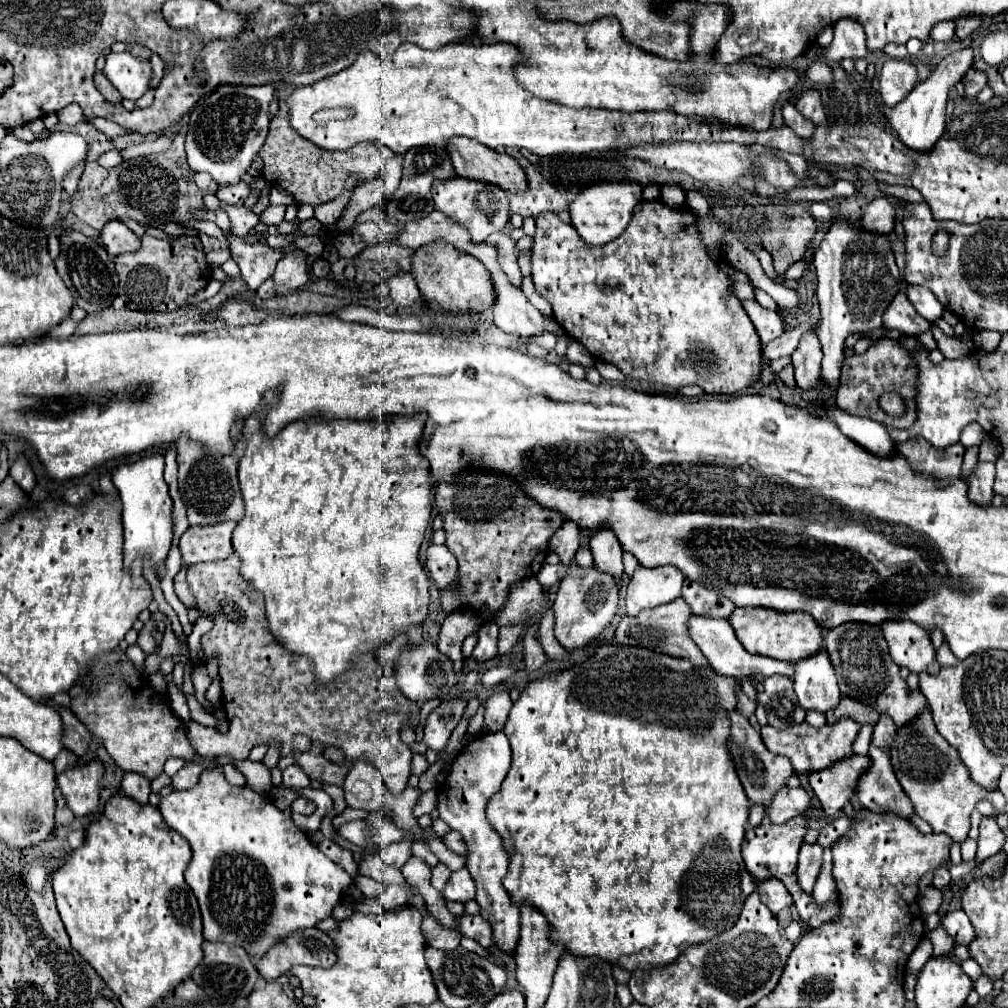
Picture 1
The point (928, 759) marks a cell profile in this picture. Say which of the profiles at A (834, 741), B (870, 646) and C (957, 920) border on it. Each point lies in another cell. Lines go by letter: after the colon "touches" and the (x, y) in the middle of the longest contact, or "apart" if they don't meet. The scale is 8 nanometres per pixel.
A: apart
B: touches (913, 721)
C: apart

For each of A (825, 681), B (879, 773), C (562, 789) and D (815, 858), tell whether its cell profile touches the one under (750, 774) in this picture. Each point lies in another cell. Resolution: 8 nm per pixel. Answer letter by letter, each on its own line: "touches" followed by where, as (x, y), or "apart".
A: apart
B: apart
C: touches (731, 757)
D: apart

